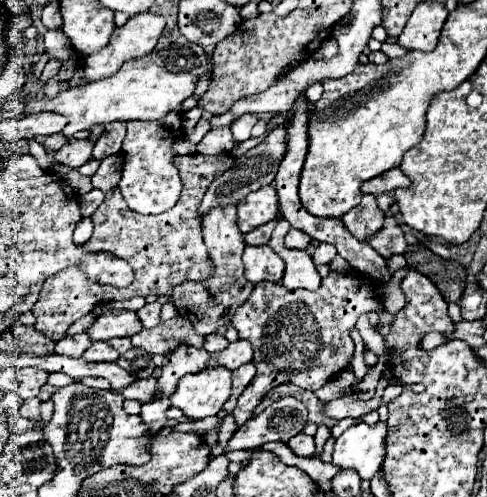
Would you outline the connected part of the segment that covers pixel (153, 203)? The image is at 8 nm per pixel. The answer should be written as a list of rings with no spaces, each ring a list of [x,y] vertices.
[[[178,106],[166,118],[156,122],[130,122],[128,134],[122,144],[122,178],[118,188],[128,202],[128,206],[138,214],[160,214],[170,210],[182,192],[182,182],[178,170],[174,166],[174,158],[178,156],[172,146],[182,140],[182,108]]]

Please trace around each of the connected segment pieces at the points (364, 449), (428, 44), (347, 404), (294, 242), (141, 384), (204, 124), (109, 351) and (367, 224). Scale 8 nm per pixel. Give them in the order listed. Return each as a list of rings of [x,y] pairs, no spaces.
[[[378,422],[376,426],[368,426],[368,424],[356,424],[352,428],[348,428],[340,438],[335,439],[334,450],[332,454],[332,463],[340,466],[340,470],[356,470],[360,478],[372,480],[372,476],[380,470],[382,462],[384,462],[384,454],[386,454],[386,432],[388,426],[384,422]]]
[[[438,2],[418,4],[404,32],[398,36],[398,44],[408,50],[430,52],[438,44],[438,36],[446,18],[448,18],[448,10],[444,4]]]
[[[380,377],[375,395],[372,400],[364,402],[364,400],[358,400],[356,394],[346,394],[342,398],[336,398],[332,402],[326,402],[324,404],[324,414],[332,420],[344,420],[344,418],[362,418],[366,416],[368,412],[372,410],[378,410],[378,404],[380,404],[381,396],[383,396],[384,388],[390,383],[385,377]]]
[[[292,228],[286,236],[286,246],[292,250],[306,250],[310,246],[310,242],[312,242],[312,238],[308,238],[308,234],[304,234],[296,228]]]
[[[150,376],[150,378],[144,378],[144,380],[136,380],[132,382],[128,388],[124,388],[120,394],[124,396],[125,399],[138,400],[138,402],[150,402],[150,396],[152,392],[156,390],[156,378]]]
[[[200,120],[198,122],[198,124],[196,125],[196,127],[194,128],[194,130],[192,131],[192,133],[190,135],[188,135],[186,138],[194,143],[194,144],[198,144],[202,138],[204,137],[204,135],[211,130],[211,125],[209,120]]]
[[[92,342],[92,346],[82,354],[82,358],[90,362],[116,362],[118,356],[120,354],[108,342]]]
[[[366,194],[356,208],[342,216],[342,222],[354,238],[366,242],[372,234],[376,234],[382,228],[384,214],[378,208],[376,198],[372,194]]]

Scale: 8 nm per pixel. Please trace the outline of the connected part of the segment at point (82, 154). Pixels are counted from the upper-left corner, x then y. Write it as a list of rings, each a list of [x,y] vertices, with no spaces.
[[[70,140],[64,148],[54,152],[54,162],[68,168],[80,168],[90,160],[92,146],[90,140]]]

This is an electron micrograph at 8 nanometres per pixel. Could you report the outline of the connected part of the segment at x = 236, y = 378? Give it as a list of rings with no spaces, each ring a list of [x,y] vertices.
[[[248,362],[248,364],[244,364],[244,366],[240,366],[240,368],[236,368],[236,370],[232,372],[232,396],[230,396],[230,400],[224,404],[224,410],[226,410],[228,414],[236,408],[236,402],[238,402],[240,394],[242,394],[242,392],[246,390],[246,386],[252,382],[254,374],[256,374],[256,368],[254,368],[252,362]]]

